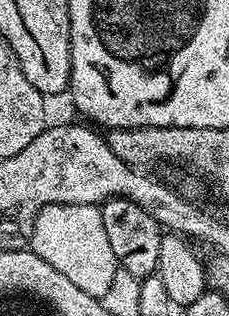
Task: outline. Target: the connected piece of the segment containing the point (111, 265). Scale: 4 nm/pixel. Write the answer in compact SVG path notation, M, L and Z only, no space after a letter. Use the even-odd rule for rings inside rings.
M97 205L45 206L34 222L29 250L60 272L89 296L102 299L119 265L105 232L101 208Z

